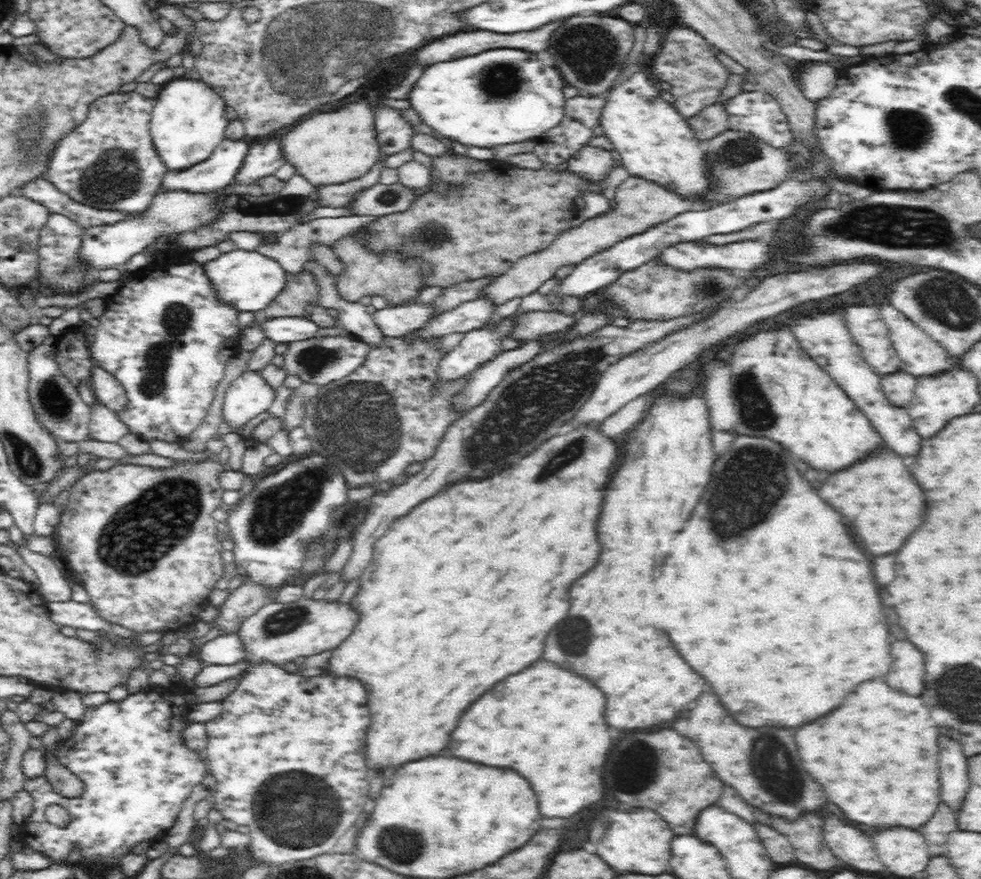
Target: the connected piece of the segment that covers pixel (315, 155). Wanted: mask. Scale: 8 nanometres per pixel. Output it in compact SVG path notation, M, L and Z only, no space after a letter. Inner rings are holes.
M364 98L358 102L342 106L340 110L312 114L310 118L302 120L282 138L282 149L284 149L288 163L296 169L295 174L302 175L310 183L320 186L360 178L384 157L382 145L378 139L378 129L376 129L376 109Z

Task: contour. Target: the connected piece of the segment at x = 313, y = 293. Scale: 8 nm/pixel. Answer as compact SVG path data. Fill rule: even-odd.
M286 272L286 279L288 284L277 298L265 310L253 313L257 323L272 318L302 318L308 305L317 304L317 286L309 274Z

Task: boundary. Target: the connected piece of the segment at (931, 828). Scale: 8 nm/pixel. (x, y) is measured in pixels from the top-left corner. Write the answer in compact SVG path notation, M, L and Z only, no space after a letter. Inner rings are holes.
M941 802L928 824L920 826L917 832L925 838L932 855L944 855L948 834L958 830L961 828L957 821L957 813Z

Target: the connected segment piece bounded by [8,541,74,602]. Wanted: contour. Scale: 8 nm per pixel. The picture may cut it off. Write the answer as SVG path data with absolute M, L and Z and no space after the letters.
M12 541L8 542L8 546L12 550L16 550L23 557L25 563L36 572L40 581L39 593L44 600L50 602L56 602L57 600L70 602L74 600L74 594L72 594L70 586L63 581L64 576L61 570L58 569L56 564L52 564L50 556L32 552L23 544L15 544Z

